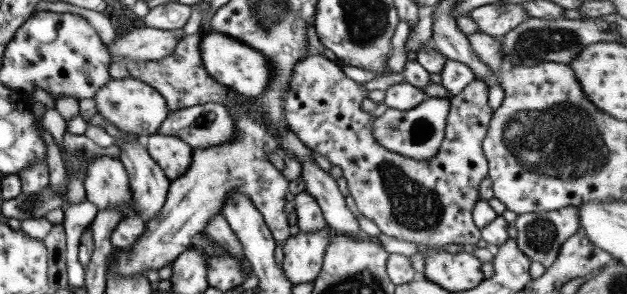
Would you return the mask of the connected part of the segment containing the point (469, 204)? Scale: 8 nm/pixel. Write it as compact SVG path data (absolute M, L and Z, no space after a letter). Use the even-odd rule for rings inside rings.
M311 53L295 63L289 81L289 91L283 97L281 108L285 124L297 139L311 151L326 157L331 166L340 167L346 180L347 191L351 194L357 211L365 219L373 222L382 235L431 247L461 244L469 249L480 239L480 230L472 223L472 209L479 200L479 182L488 172L488 165L481 149L481 142L492 114L491 108L487 105L487 89L486 82L473 79L448 99L451 110L445 120L443 140L437 153L427 161L409 159L381 147L371 133L371 120L375 117L360 107L363 98L367 97L363 84L346 77L339 65L319 53Z

